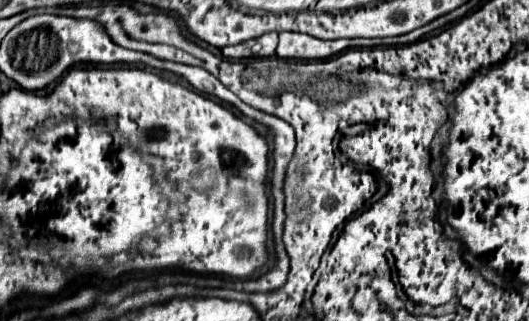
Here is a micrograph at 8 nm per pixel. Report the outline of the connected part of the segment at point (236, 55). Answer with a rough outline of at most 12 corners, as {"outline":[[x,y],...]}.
{"outline":[[251,43],[223,47],[221,53],[229,59],[251,57]]}

